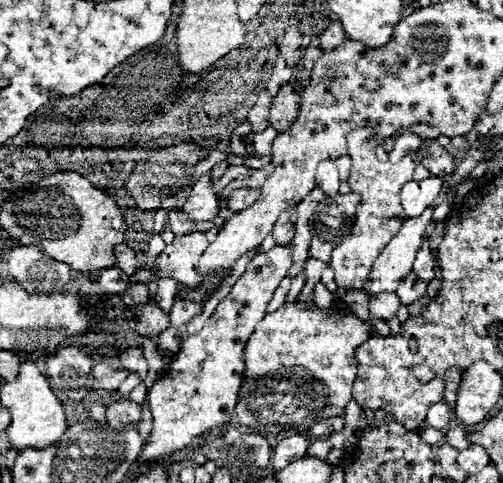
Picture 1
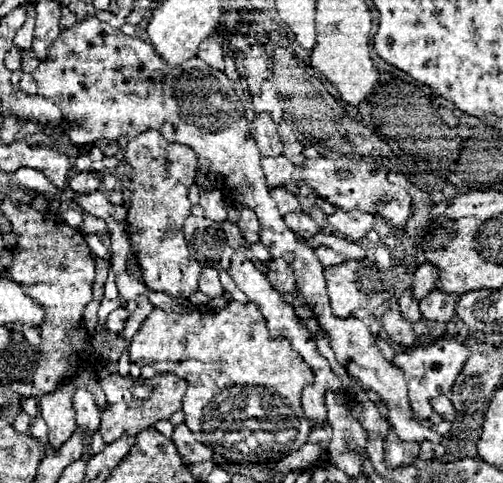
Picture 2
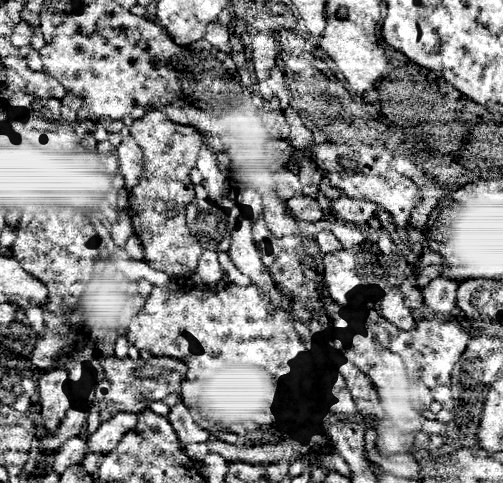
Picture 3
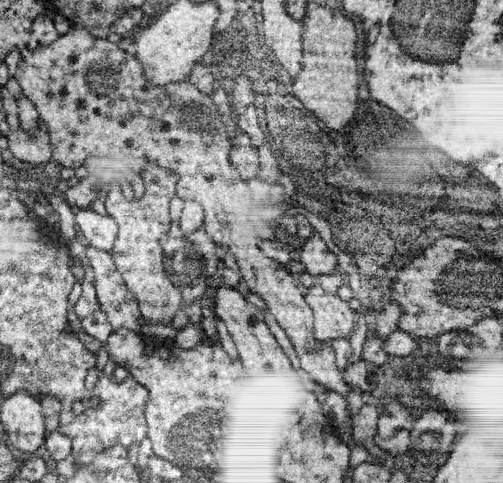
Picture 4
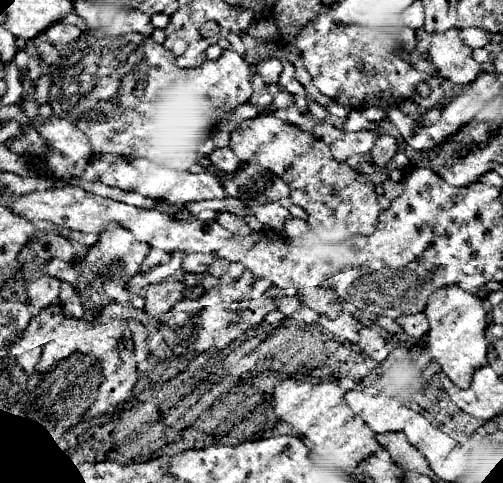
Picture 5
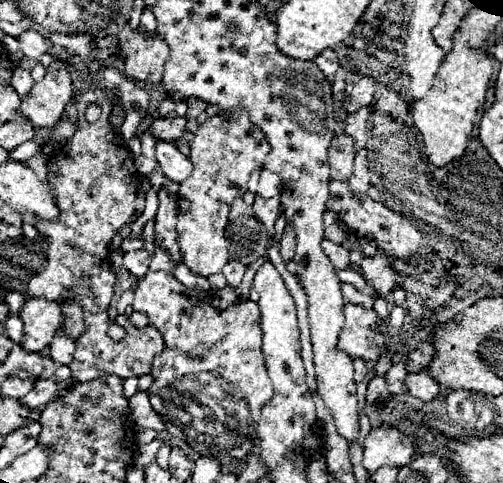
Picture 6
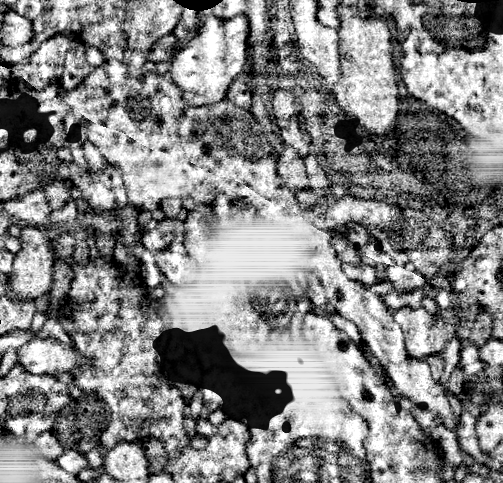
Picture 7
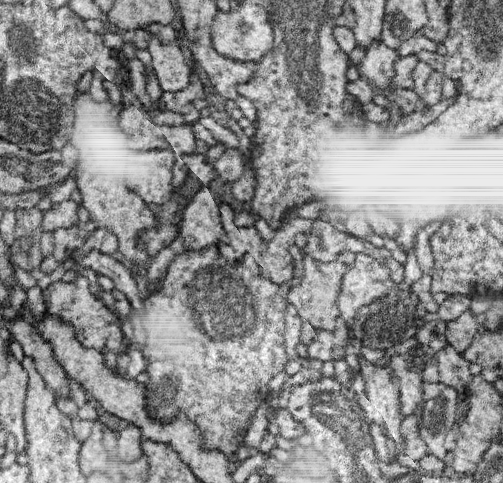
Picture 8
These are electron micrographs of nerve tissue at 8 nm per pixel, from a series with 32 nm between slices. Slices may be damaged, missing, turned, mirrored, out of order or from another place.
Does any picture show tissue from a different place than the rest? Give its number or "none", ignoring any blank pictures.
8

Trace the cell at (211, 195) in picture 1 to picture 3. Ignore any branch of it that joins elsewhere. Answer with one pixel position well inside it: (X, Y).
(355, 211)

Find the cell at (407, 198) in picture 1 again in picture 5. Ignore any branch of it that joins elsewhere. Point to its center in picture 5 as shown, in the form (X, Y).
(350, 143)

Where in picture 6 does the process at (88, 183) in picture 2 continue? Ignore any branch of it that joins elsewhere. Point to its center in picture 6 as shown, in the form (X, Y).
(163, 129)

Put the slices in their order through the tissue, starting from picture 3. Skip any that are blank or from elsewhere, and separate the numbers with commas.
3, 2, 5, 6, 7, 4, 1

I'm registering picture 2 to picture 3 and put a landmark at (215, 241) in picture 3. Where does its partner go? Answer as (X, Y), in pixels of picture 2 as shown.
(214, 258)

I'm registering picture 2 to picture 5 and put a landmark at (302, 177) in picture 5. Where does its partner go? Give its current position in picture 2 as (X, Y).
(166, 218)

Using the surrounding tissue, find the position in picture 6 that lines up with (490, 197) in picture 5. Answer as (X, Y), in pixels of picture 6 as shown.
(166, 10)

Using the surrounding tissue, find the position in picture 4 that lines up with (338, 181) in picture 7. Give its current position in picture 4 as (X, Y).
(292, 173)

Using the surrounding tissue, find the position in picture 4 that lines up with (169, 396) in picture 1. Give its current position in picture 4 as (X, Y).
(329, 453)

